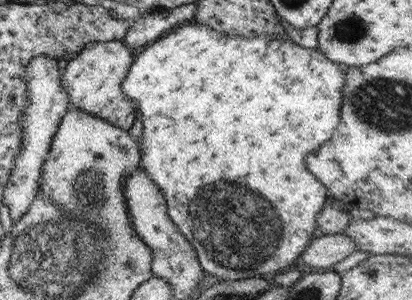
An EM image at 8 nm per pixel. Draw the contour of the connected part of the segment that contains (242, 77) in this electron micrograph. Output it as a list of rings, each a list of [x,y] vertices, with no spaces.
[[[194,21],[180,24],[170,30],[168,35],[160,35],[157,40],[136,57],[122,80],[122,95],[134,101],[141,113],[142,135],[140,163],[146,177],[150,177],[162,192],[167,216],[177,230],[194,248],[202,271],[217,277],[219,280],[246,279],[262,277],[265,273],[274,274],[282,267],[288,267],[298,257],[304,246],[313,237],[312,231],[317,228],[317,215],[324,205],[327,189],[306,170],[305,157],[318,148],[333,134],[339,122],[340,93],[345,76],[340,71],[340,64],[328,61],[325,55],[316,48],[305,49],[296,45],[289,38],[272,39],[272,36],[250,35],[232,36],[216,33],[211,27]]]

